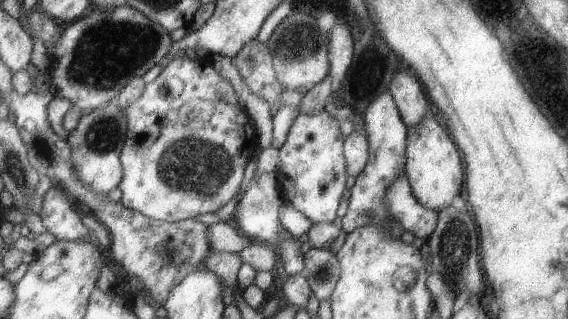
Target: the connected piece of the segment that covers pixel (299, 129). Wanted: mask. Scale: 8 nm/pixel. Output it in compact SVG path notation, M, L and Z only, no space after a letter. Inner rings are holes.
M325 110L313 116L298 114L288 130L285 142L278 148L280 165L275 171L280 185L280 193L285 201L302 213L312 224L331 224L337 217L337 207L341 201L341 193L345 189L345 160L343 160L342 143L344 136L339 130L337 121Z

